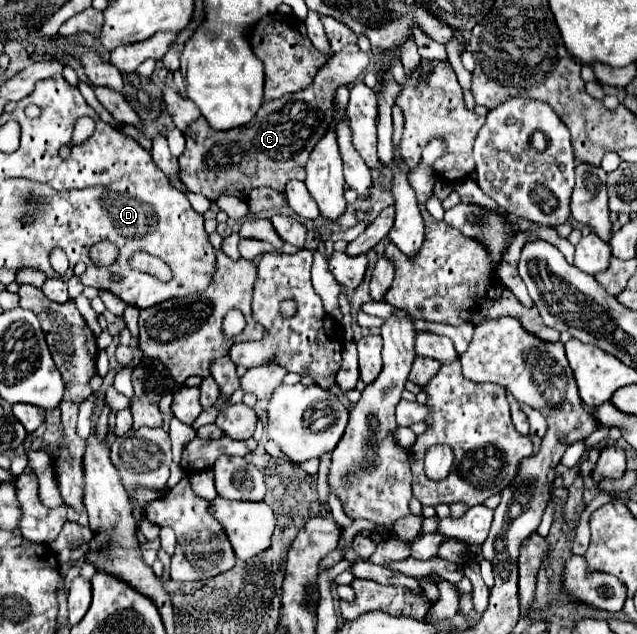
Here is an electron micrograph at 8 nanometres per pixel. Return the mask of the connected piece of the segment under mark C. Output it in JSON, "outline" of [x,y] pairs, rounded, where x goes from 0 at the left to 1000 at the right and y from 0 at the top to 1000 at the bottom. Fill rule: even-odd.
{"outline":[[[548,68],[498,112],[482,140],[413,162],[400,185],[381,200],[338,207],[312,185],[290,210],[294,235],[281,248],[284,285],[297,301],[316,304],[328,317],[338,317],[344,308],[385,311],[400,295],[429,295],[444,304],[454,282],[476,285],[482,248],[523,191],[526,140],[538,131],[554,131],[576,106],[579,87],[557,68]]]}

